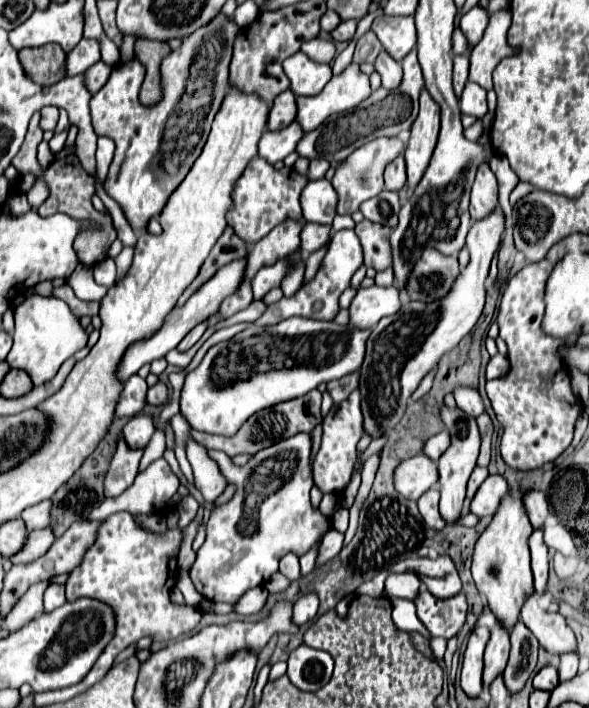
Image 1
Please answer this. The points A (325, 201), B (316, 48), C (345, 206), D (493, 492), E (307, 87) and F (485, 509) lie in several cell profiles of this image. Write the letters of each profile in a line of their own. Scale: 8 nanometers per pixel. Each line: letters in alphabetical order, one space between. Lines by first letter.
A
B
C
D F
E

